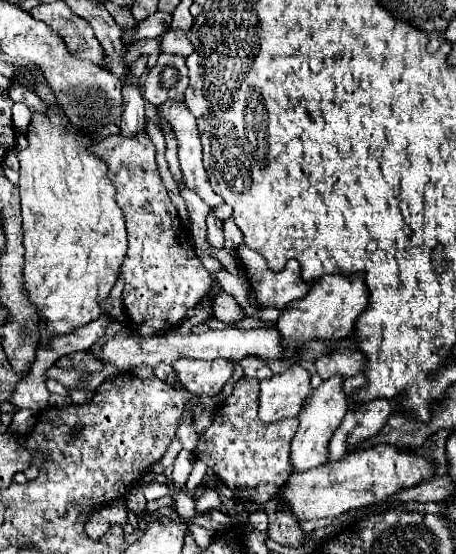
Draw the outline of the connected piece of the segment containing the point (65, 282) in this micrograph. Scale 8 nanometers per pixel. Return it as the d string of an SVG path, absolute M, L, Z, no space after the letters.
M50 107L48 115L34 113L34 123L30 125L26 137L30 143L28 149L18 151L22 227L26 249L22 289L28 301L46 321L48 331L52 335L68 335L102 315L100 303L110 295L110 289L118 279L120 265L126 257L126 225L114 201L116 189L106 177L106 163L86 151L92 145L92 139L78 135L58 107Z

